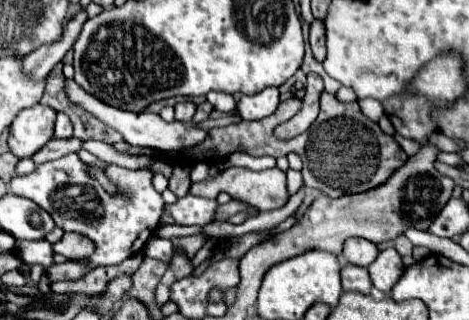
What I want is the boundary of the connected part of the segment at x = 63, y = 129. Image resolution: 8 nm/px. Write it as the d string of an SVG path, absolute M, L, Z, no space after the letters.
M58 112L54 136L56 136L56 138L70 138L70 136L72 136L72 122L70 122L70 118L68 118L64 112Z

